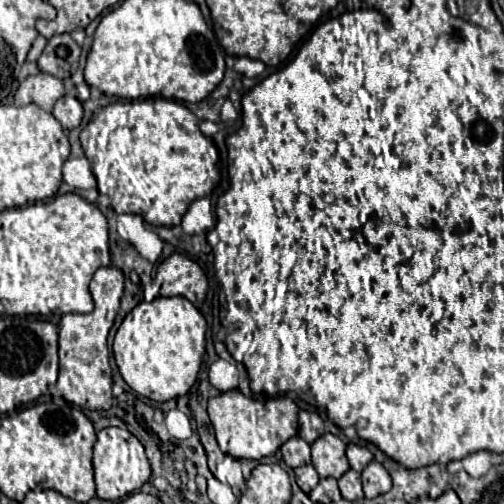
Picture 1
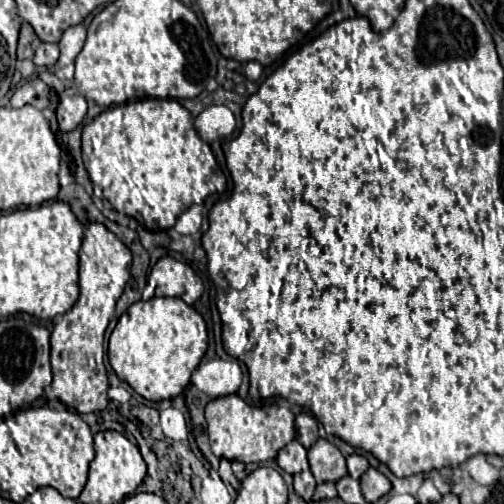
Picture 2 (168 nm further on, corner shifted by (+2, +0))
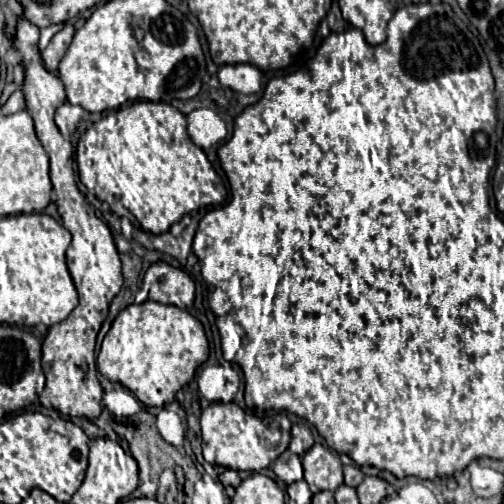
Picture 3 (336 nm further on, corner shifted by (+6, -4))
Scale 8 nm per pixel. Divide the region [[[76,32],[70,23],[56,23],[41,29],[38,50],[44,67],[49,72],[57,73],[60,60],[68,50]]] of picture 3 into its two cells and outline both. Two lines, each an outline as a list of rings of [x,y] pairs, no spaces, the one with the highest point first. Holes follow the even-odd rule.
[[[56,23],[55,25],[52,24],[46,28],[41,29],[40,31],[40,38],[38,41],[38,50],[39,52],[43,52],[44,48],[50,43],[50,40],[54,37],[54,34],[57,34],[58,31],[60,31],[64,26],[66,26],[66,23]]]
[[[66,23],[66,26],[58,31],[57,34],[54,34],[50,43],[44,48],[43,52],[41,52],[44,67],[47,68],[49,72],[57,73],[60,60],[62,60],[62,57],[66,54],[75,32],[74,26],[70,23]]]

